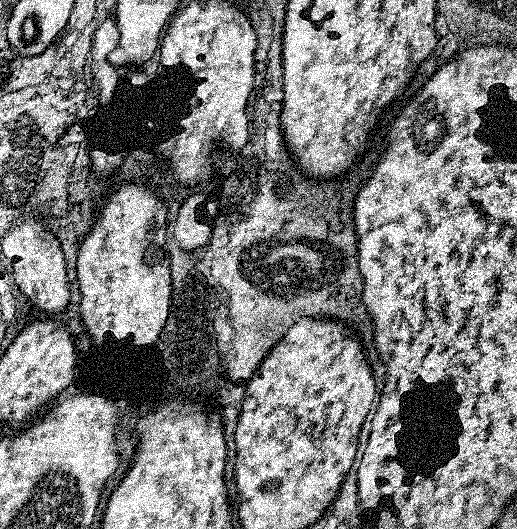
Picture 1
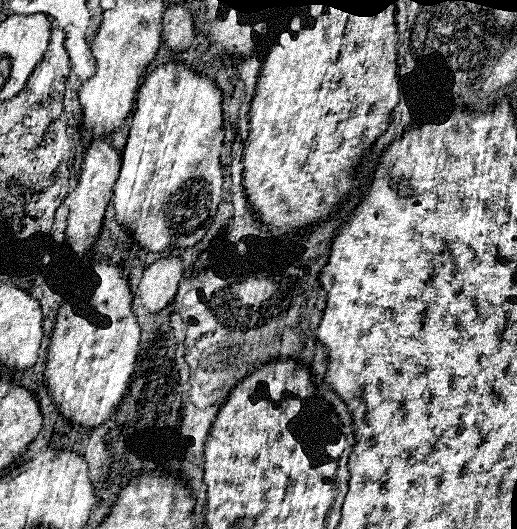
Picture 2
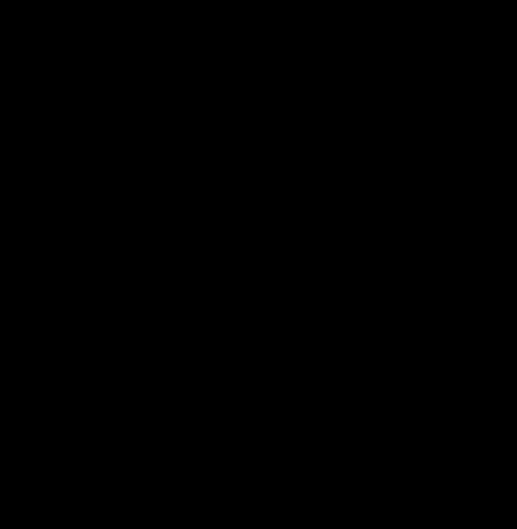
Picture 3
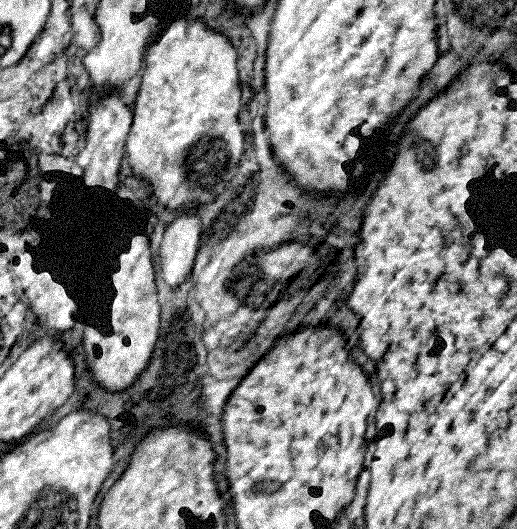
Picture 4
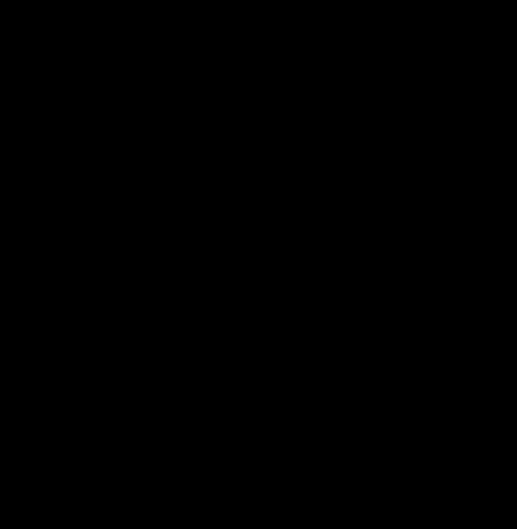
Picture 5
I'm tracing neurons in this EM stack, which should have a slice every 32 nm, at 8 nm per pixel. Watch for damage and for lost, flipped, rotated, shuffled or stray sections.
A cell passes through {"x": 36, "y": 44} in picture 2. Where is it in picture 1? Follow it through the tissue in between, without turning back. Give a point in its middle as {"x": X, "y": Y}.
{"x": 48, "y": 10}

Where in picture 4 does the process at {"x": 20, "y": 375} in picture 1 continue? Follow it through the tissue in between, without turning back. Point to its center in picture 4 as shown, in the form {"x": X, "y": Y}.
{"x": 39, "y": 383}

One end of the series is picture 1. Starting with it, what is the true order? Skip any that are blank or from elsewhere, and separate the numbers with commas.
1, 4, 2

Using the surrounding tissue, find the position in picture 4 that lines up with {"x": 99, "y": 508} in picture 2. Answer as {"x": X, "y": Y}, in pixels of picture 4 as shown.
{"x": 117, "y": 466}

